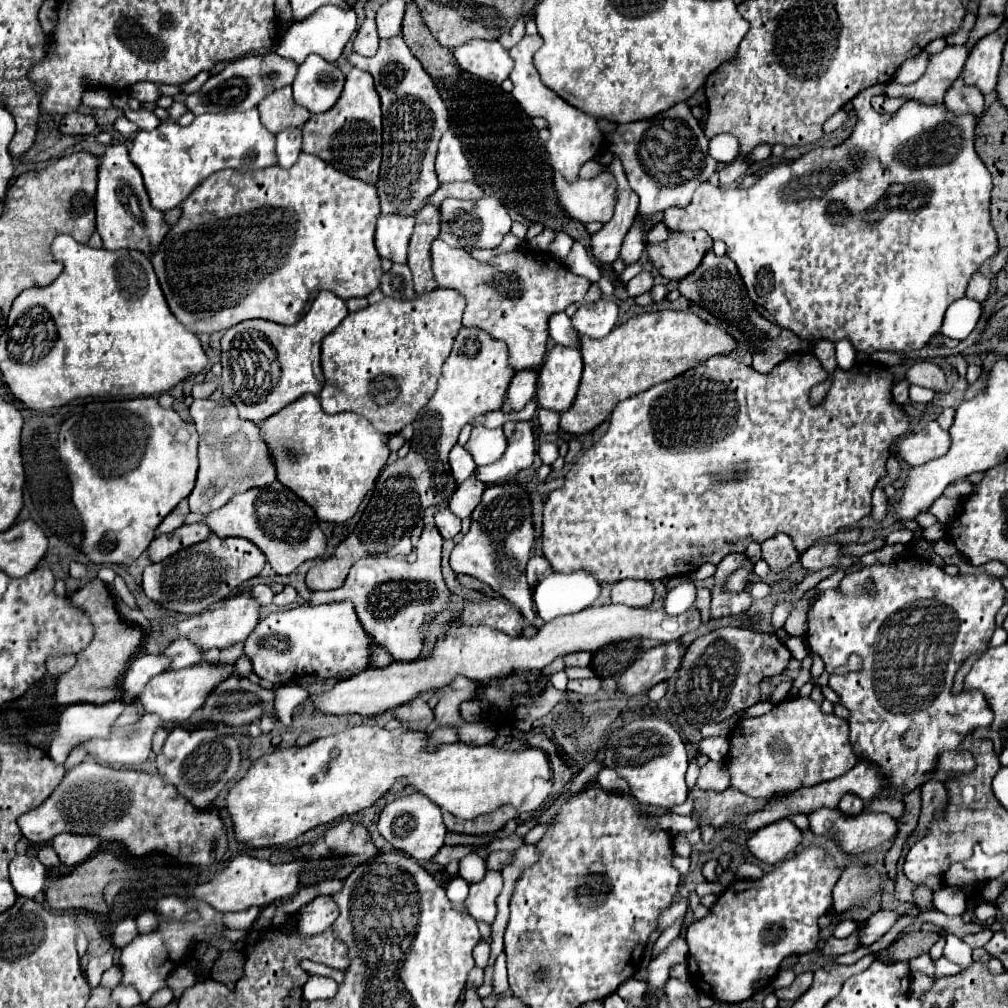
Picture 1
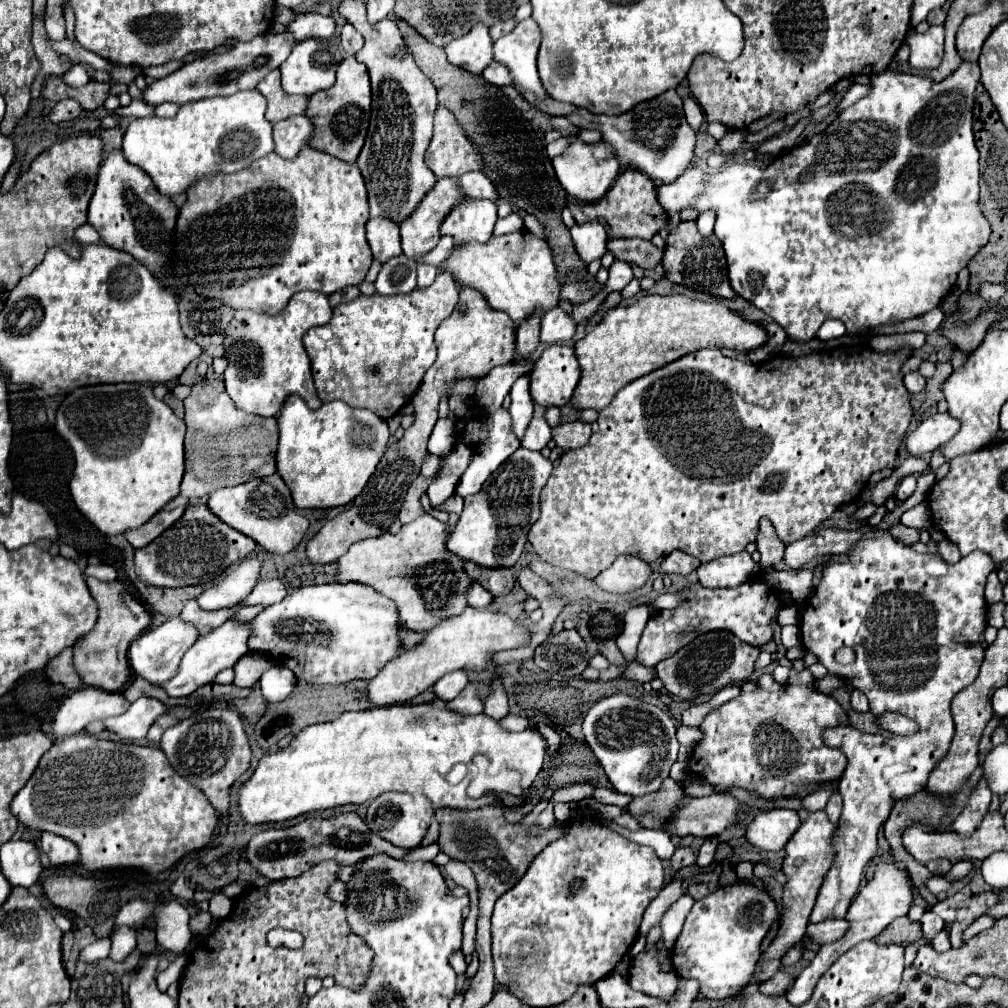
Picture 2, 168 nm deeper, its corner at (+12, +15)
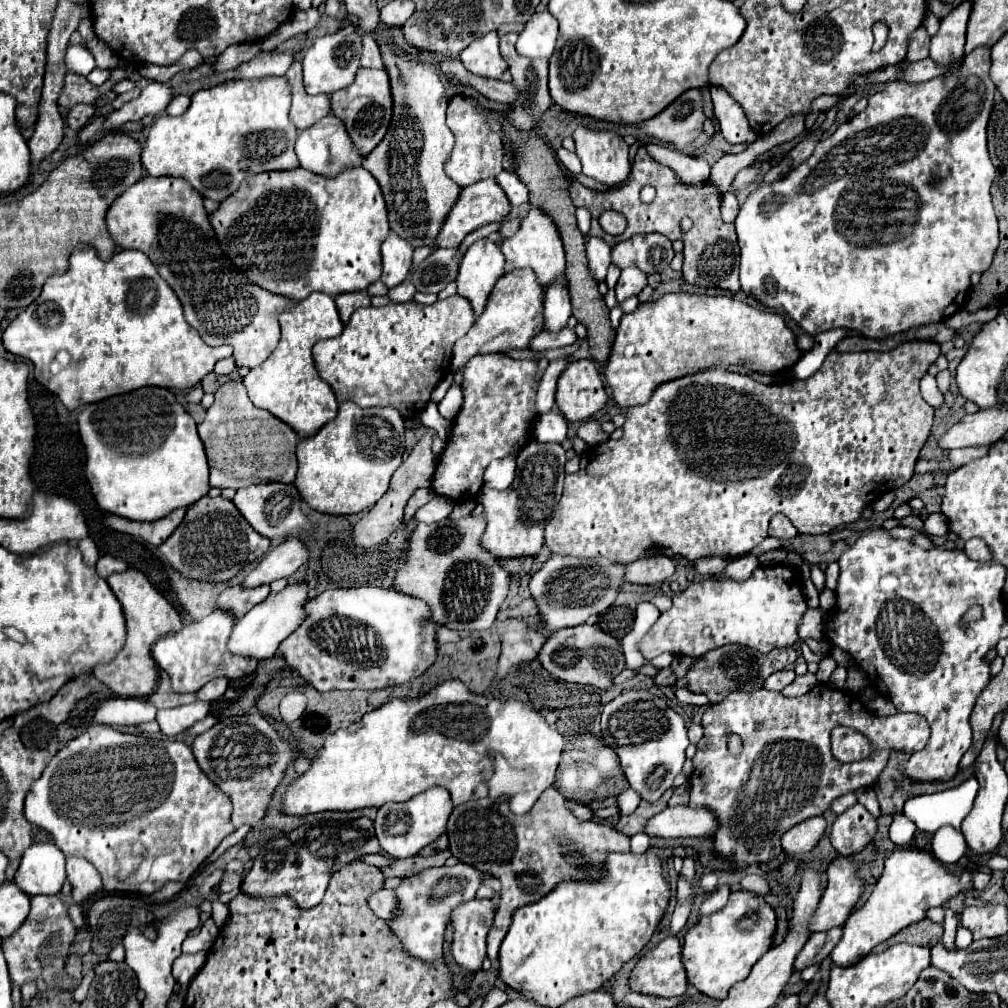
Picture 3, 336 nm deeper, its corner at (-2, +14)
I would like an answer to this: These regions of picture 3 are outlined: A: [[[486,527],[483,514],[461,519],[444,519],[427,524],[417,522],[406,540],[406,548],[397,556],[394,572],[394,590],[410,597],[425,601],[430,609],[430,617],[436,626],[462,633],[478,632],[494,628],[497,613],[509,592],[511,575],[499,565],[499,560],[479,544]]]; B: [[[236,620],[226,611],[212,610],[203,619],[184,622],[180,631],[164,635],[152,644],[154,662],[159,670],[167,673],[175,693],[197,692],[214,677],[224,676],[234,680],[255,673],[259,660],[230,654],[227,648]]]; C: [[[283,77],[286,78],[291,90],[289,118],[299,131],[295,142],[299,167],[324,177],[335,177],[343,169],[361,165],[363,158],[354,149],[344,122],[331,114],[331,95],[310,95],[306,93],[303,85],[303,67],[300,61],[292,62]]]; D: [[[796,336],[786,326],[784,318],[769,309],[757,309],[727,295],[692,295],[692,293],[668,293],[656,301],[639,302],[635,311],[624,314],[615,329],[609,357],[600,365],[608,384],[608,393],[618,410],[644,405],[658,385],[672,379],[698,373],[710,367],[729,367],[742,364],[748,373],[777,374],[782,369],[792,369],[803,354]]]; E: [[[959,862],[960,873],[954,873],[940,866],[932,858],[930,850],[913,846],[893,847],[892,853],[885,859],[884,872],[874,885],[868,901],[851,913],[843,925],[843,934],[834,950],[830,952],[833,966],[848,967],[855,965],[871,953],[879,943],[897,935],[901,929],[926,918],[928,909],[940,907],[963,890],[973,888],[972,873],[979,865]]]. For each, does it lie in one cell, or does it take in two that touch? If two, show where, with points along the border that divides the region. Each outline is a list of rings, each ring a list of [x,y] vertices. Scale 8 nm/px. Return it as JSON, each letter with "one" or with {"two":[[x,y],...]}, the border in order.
{"A":"one","B":"one","C":{"two":[[330,114],[326,114],[299,132]]},"D":"one","E":"one"}

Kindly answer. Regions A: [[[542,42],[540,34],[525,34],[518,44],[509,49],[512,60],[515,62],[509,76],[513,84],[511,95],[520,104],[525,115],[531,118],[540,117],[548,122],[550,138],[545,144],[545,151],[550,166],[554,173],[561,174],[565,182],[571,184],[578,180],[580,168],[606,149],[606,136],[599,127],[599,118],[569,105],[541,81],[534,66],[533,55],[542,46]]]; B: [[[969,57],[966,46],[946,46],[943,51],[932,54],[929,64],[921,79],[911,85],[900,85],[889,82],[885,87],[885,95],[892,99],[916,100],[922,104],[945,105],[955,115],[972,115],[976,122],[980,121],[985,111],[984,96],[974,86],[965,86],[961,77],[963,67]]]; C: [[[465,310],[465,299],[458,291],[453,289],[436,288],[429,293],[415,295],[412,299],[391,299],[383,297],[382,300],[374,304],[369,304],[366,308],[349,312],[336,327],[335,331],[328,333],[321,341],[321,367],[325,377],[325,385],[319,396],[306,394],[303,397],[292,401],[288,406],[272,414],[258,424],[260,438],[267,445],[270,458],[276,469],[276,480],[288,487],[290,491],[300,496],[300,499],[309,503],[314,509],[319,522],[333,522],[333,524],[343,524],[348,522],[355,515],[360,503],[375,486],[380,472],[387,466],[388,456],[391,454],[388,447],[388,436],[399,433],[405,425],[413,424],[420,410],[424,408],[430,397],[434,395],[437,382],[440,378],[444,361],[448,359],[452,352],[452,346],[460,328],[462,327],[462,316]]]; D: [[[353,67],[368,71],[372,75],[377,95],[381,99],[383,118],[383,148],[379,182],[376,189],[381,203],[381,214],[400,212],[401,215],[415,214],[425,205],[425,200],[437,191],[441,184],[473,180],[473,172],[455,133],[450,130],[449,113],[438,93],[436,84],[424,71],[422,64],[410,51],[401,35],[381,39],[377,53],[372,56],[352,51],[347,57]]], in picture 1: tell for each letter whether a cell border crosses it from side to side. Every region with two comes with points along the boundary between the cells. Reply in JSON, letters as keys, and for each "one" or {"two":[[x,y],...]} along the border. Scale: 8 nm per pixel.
{"A":"one","B":{"two":[[960,77],[947,89],[943,103]]},"C":{"two":[[319,396],[321,406],[328,413],[351,410],[365,416],[377,430],[387,436]]},"D":{"two":[[449,128],[438,141],[434,159],[434,170],[440,184]]}}

